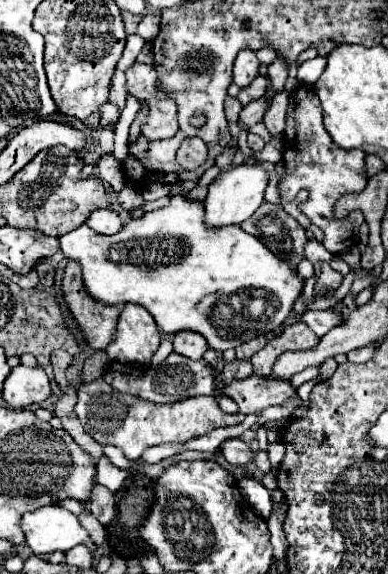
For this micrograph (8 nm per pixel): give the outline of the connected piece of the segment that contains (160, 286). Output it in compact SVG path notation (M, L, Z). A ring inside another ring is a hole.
M188 191L172 193L170 199L172 201L162 209L132 219L116 235L98 235L88 225L80 225L78 229L58 237L62 253L68 259L80 263L84 283L90 295L106 305L126 305L126 303L142 305L146 311L150 311L156 325L166 335L174 335L178 331L196 331L204 335L208 345L218 353L230 347L238 347L244 341L250 341L258 335L266 335L274 327L282 325L290 315L294 301L300 297L304 289L304 281L300 279L298 271L292 269L288 261L282 261L278 255L274 255L260 239L246 233L238 225L208 227L204 223L204 205L200 201L188 201ZM256 289L266 289L266 293L270 295L270 319L262 323L264 329L236 331L236 327L228 323L220 325L222 315L218 315L218 303L224 303L226 299L238 295L240 291L256 291Z

